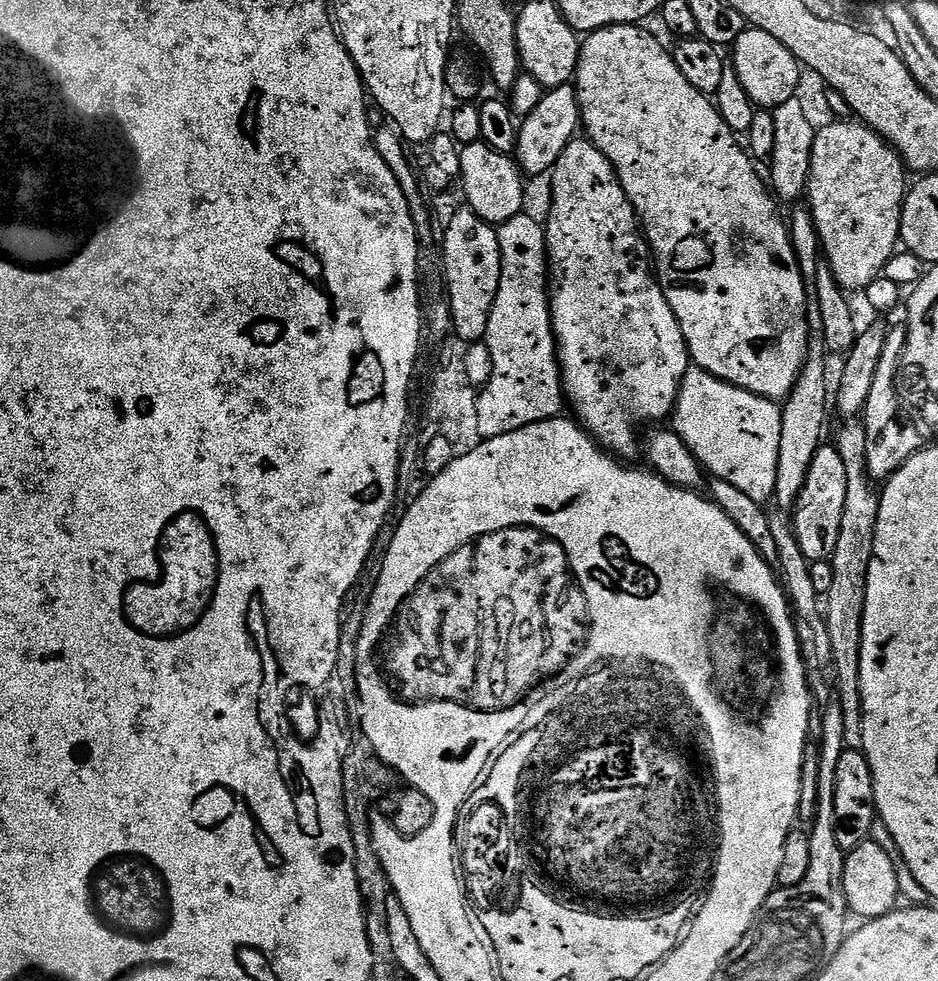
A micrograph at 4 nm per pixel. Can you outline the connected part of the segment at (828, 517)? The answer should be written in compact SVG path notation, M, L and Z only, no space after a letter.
M821 446L818 454L814 454L814 462L810 462L810 470L806 474L806 486L802 486L802 494L791 517L798 546L802 546L802 554L809 562L832 559L834 548L838 544L838 534L841 533L845 501L846 462L842 462L842 454L838 454L835 446Z

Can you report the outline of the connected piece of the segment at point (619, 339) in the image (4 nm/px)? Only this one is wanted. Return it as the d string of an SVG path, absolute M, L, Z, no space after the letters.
M577 138L562 150L550 179L552 209L546 219L544 241L548 244L550 265L552 331L556 333L564 394L570 408L576 411L574 416L580 427L601 449L625 458L638 452L635 424L643 420L664 422L673 415L680 383L690 367L686 338L660 288L647 239L612 163L591 140Z

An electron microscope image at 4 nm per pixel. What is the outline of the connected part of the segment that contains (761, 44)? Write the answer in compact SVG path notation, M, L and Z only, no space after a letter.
M745 27L744 33L731 45L730 52L730 66L738 74L742 90L746 90L757 109L774 110L782 102L795 97L802 65L786 46L782 46L782 42L778 42L778 38L774 38L774 34L766 34L761 28Z

